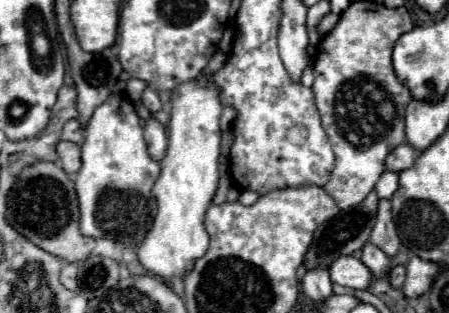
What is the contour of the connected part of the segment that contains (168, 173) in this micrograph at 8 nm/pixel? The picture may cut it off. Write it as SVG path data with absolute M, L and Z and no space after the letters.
M199 76L195 80L179 84L171 96L169 148L165 158L161 160L161 174L153 186L153 194L157 196L157 216L153 220L153 228L147 232L137 252L141 266L163 282L185 278L193 270L193 264L201 256L205 256L209 248L209 232L205 232L205 212L217 192L217 182L219 182L217 160L219 160L219 144L221 144L221 128L219 128L221 110L223 106L219 102L219 90L211 84L211 78L203 80Z

